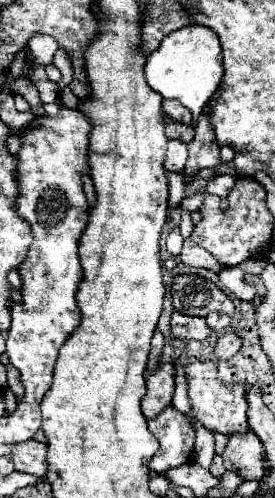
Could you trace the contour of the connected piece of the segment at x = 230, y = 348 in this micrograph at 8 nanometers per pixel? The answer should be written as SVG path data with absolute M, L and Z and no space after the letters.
M229 332L229 334L223 334L217 344L215 344L215 354L225 360L225 358L231 358L237 354L237 350L241 348L241 338L235 334L235 332Z

